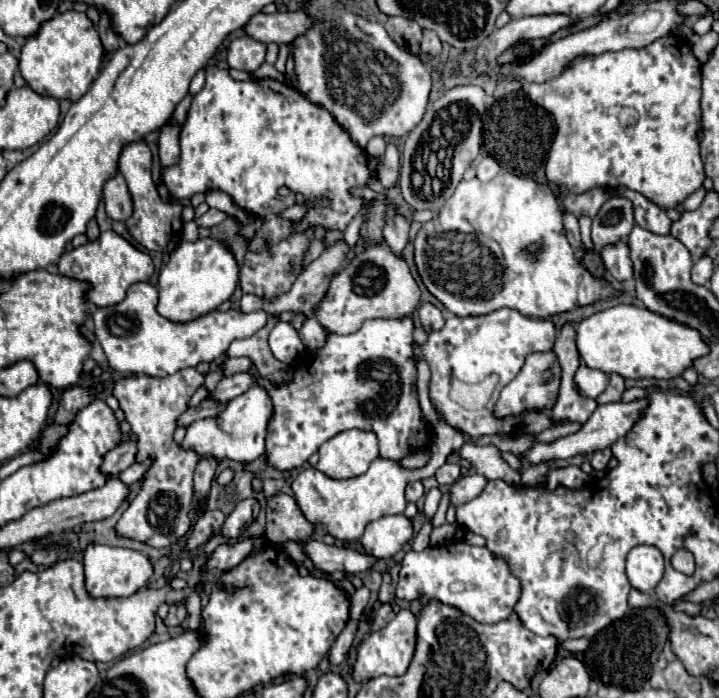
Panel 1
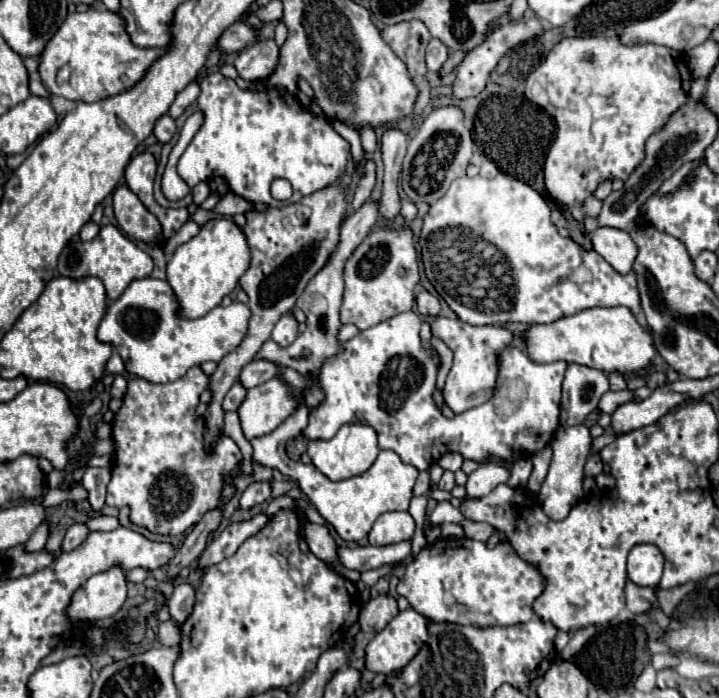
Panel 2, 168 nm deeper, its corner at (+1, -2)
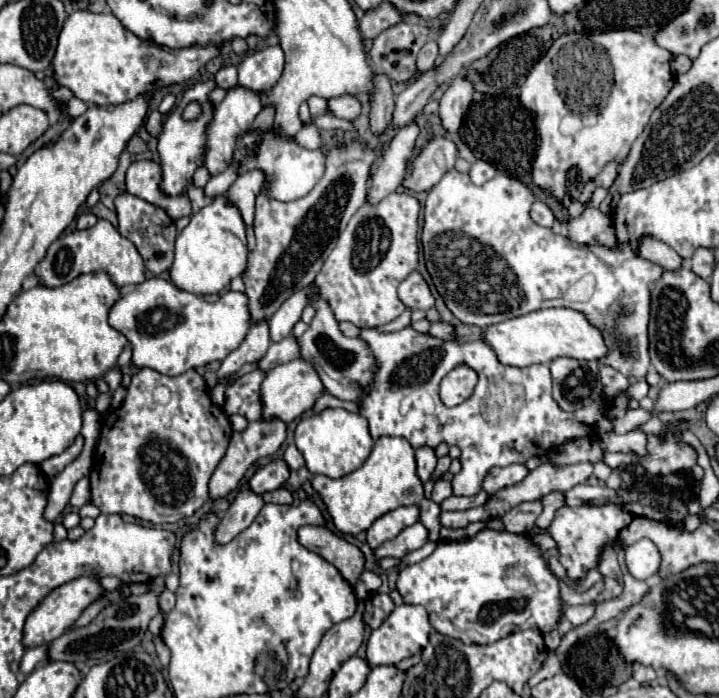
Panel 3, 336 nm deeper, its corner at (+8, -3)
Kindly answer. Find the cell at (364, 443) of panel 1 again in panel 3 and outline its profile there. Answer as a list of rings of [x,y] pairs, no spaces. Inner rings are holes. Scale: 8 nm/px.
[[[324,409],[312,417],[304,417],[294,431],[296,447],[302,453],[306,467],[314,475],[328,475],[332,479],[344,477],[356,471],[370,455],[374,447],[374,439],[368,431],[366,417],[350,413],[346,409]]]

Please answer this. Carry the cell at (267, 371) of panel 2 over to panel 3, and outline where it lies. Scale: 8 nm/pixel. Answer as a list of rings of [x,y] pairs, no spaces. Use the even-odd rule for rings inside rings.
[[[294,335],[286,337],[284,341],[278,341],[278,343],[270,343],[270,349],[268,353],[260,359],[260,369],[262,371],[270,371],[282,363],[288,363],[292,359],[296,359],[300,355],[300,345],[296,341]]]

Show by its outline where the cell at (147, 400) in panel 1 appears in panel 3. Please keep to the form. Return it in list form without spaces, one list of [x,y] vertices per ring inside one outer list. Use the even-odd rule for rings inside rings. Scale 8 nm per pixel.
[[[140,369],[132,377],[132,381],[128,385],[128,395],[126,395],[124,403],[112,415],[108,415],[104,425],[102,425],[102,437],[100,437],[100,443],[96,447],[92,467],[90,467],[90,503],[96,505],[102,513],[132,515],[132,517],[138,517],[138,519],[144,519],[144,521],[150,521],[150,523],[158,523],[158,525],[162,525],[162,523],[176,523],[176,521],[180,521],[184,517],[190,517],[208,499],[208,481],[210,481],[214,469],[218,467],[220,459],[226,453],[226,447],[228,447],[228,441],[230,441],[230,433],[232,433],[232,425],[228,421],[228,415],[224,413],[222,407],[212,403],[210,395],[208,395],[208,387],[206,387],[206,383],[204,383],[200,373],[190,369],[190,371],[182,373],[182,375],[168,377],[168,375],[156,373],[154,369]]]

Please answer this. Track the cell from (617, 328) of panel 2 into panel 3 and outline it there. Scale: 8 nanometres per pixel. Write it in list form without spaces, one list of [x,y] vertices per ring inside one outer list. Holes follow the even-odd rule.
[[[540,309],[522,317],[514,317],[482,331],[482,339],[492,347],[498,361],[510,367],[528,367],[534,363],[550,363],[556,357],[600,359],[606,355],[604,339],[586,317],[574,309]]]

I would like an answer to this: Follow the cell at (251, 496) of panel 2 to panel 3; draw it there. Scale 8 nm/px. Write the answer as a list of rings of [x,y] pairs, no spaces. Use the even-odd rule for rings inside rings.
[[[274,459],[274,461],[270,461],[268,465],[264,465],[264,467],[260,467],[254,475],[252,475],[252,479],[248,481],[250,483],[250,487],[256,491],[256,493],[266,493],[266,491],[274,491],[274,489],[278,489],[280,485],[284,485],[286,481],[288,481],[288,477],[290,477],[290,469],[288,469],[288,465],[286,465],[286,461],[284,459]]]

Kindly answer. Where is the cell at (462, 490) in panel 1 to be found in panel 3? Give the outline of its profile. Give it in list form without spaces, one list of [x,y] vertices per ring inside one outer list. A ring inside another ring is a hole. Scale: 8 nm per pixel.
[[[508,465],[508,467],[496,467],[490,471],[490,475],[484,481],[484,491],[488,495],[494,495],[496,491],[516,485],[520,483],[526,475],[528,475],[528,467],[526,465]]]

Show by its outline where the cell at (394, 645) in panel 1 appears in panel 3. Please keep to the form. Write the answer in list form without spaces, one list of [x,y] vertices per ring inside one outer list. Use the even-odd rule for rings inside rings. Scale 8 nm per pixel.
[[[400,605],[396,607],[390,617],[378,627],[372,631],[370,639],[368,639],[368,663],[370,667],[376,667],[376,665],[396,665],[400,663],[402,659],[422,651],[426,645],[428,645],[428,637],[432,633],[432,625],[428,621],[428,611],[422,607],[422,605]]]

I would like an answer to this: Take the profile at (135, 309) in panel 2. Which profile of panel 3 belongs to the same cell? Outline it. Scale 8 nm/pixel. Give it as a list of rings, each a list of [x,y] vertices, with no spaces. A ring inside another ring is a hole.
[[[160,277],[146,279],[132,291],[124,293],[110,311],[110,325],[118,329],[122,335],[126,335],[126,339],[132,343],[132,349],[134,349],[132,363],[136,367],[150,367],[162,375],[180,375],[188,369],[202,367],[212,361],[222,361],[224,357],[228,357],[228,353],[232,353],[244,341],[250,329],[250,319],[252,317],[248,317],[246,293],[226,291],[220,295],[216,303],[208,303],[202,297],[182,291],[174,283]]]

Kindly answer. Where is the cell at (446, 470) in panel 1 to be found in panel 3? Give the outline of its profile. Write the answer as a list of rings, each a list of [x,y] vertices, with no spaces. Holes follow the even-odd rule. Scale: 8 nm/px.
[[[436,481],[434,491],[432,491],[432,501],[434,503],[442,503],[448,497],[452,497],[452,485],[450,485],[450,481]]]

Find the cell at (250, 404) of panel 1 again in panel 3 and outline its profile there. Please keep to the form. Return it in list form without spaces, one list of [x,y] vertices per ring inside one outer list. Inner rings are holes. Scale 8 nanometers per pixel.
[[[304,359],[288,361],[288,365],[278,365],[276,369],[270,369],[266,373],[266,379],[262,383],[262,403],[264,403],[262,417],[272,419],[278,415],[282,421],[290,423],[292,419],[300,417],[306,409],[312,409],[322,393],[324,393],[324,385],[316,369],[312,369],[310,361]]]

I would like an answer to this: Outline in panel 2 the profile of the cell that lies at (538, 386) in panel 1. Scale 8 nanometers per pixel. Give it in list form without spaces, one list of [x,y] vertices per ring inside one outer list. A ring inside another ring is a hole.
[[[401,312],[399,316],[393,316],[389,320],[383,320],[379,322],[377,326],[371,326],[363,332],[359,332],[355,338],[351,338],[349,342],[345,342],[341,346],[341,352],[337,352],[335,356],[327,358],[319,370],[319,376],[317,376],[317,384],[323,392],[323,402],[319,402],[315,408],[309,410],[309,424],[307,428],[301,432],[305,436],[305,440],[331,440],[331,436],[335,436],[335,432],[339,430],[339,426],[345,426],[345,424],[355,424],[355,422],[363,422],[363,424],[369,424],[375,428],[377,436],[379,436],[379,448],[381,450],[393,450],[399,454],[399,458],[405,462],[405,464],[413,464],[417,470],[427,470],[429,466],[429,448],[445,448],[449,452],[459,452],[463,458],[471,458],[471,460],[479,460],[479,462],[485,462],[489,456],[493,456],[495,460],[505,460],[505,462],[515,462],[517,458],[521,456],[529,456],[529,454],[535,454],[539,452],[541,448],[545,448],[553,436],[553,432],[557,430],[559,426],[559,404],[561,404],[561,382],[563,382],[563,376],[565,376],[565,370],[567,370],[567,364],[563,360],[557,360],[557,362],[547,362],[547,364],[535,364],[523,350],[517,350],[517,348],[507,348],[501,352],[499,356],[499,378],[497,378],[497,388],[495,388],[495,394],[489,402],[477,406],[477,408],[471,408],[467,412],[461,412],[461,414],[455,414],[453,420],[447,420],[439,410],[437,406],[433,404],[433,390],[435,390],[435,378],[437,378],[437,360],[435,356],[431,356],[427,350],[425,350],[425,356],[423,356],[423,346],[421,346],[421,338],[419,338],[419,316],[415,312]]]

